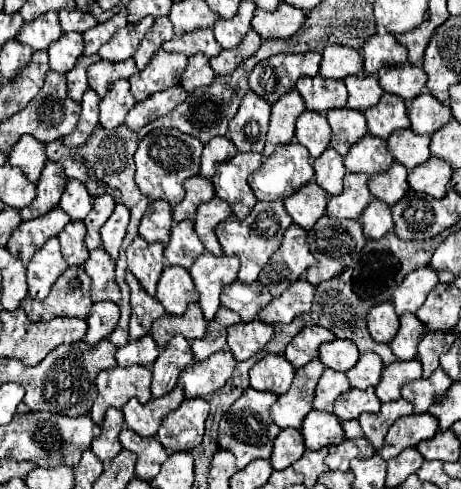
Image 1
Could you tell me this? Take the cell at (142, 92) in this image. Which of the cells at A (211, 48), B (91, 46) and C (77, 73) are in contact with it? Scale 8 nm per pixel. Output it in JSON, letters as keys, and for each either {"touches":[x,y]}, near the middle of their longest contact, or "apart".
{"A":{"touches":[174,52]},"B":"apart","C":"apart"}

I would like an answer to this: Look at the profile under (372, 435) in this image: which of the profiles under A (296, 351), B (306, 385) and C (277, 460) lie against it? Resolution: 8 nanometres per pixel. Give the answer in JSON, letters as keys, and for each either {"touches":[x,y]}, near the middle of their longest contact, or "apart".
{"A":"apart","B":"apart","C":"apart"}

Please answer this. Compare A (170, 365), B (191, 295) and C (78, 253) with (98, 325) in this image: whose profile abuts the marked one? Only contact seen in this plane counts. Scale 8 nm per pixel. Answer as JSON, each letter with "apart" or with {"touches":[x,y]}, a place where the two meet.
{"A":"apart","B":"apart","C":"apart"}

